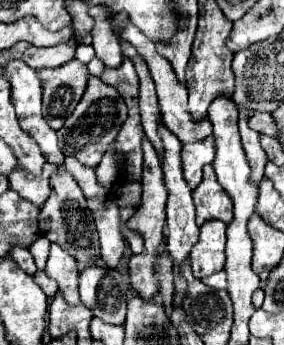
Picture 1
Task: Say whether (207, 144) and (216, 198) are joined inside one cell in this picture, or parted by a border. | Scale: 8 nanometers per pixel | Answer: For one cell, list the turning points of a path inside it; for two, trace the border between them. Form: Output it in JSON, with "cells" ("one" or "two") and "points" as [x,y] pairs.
{"cells":"two","points":[[193,190],[196,189],[196,187],[200,184],[200,181],[202,180],[203,168],[207,164],[213,164]]}

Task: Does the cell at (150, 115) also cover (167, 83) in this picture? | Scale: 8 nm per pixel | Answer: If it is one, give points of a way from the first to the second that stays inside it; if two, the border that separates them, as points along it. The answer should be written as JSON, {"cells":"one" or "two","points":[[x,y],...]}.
{"cells":"two","points":[[119,38],[131,43],[147,63],[155,83],[161,113],[160,121]]}

